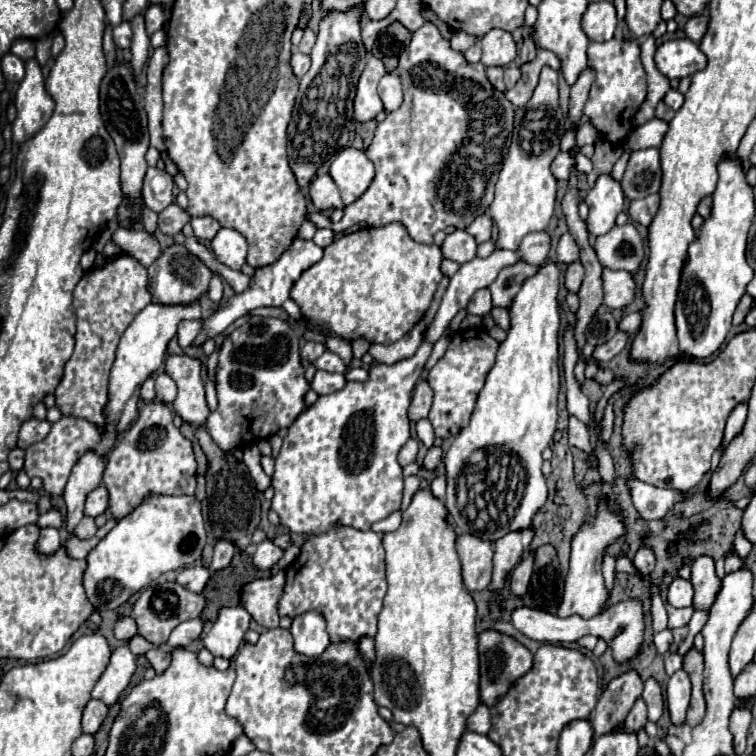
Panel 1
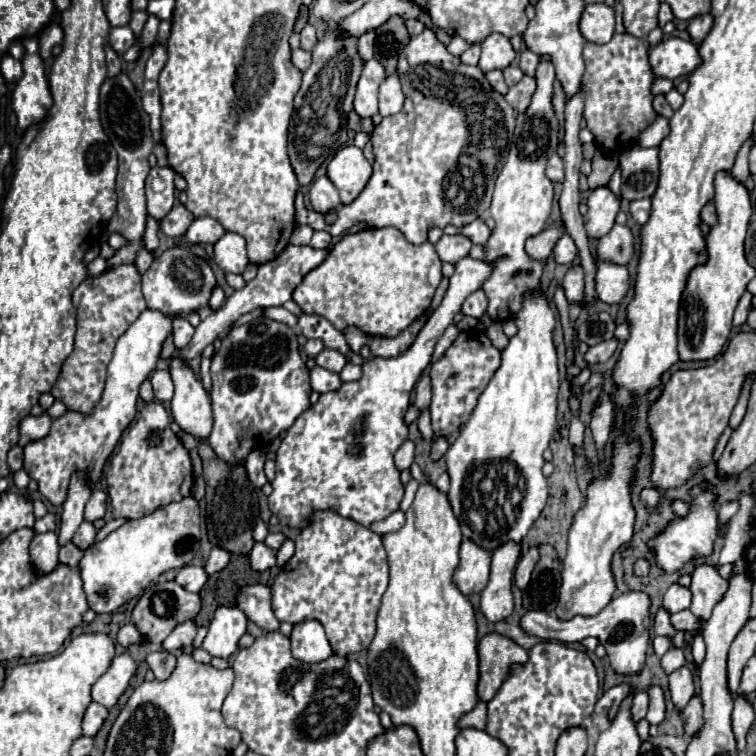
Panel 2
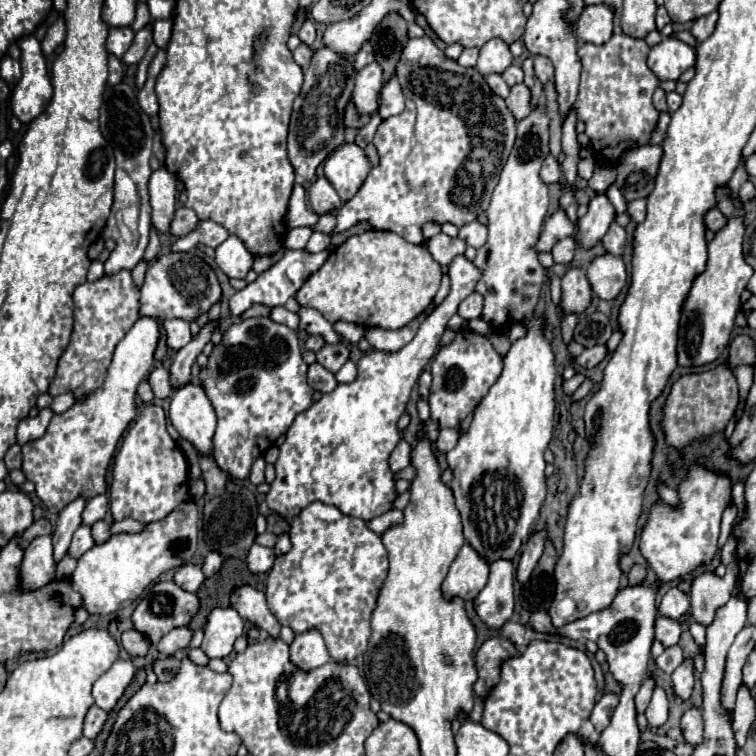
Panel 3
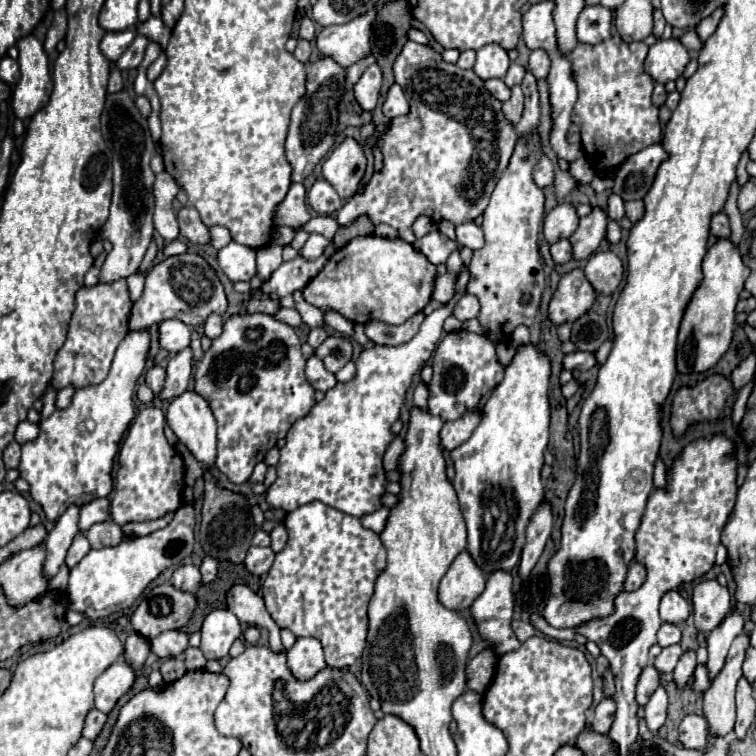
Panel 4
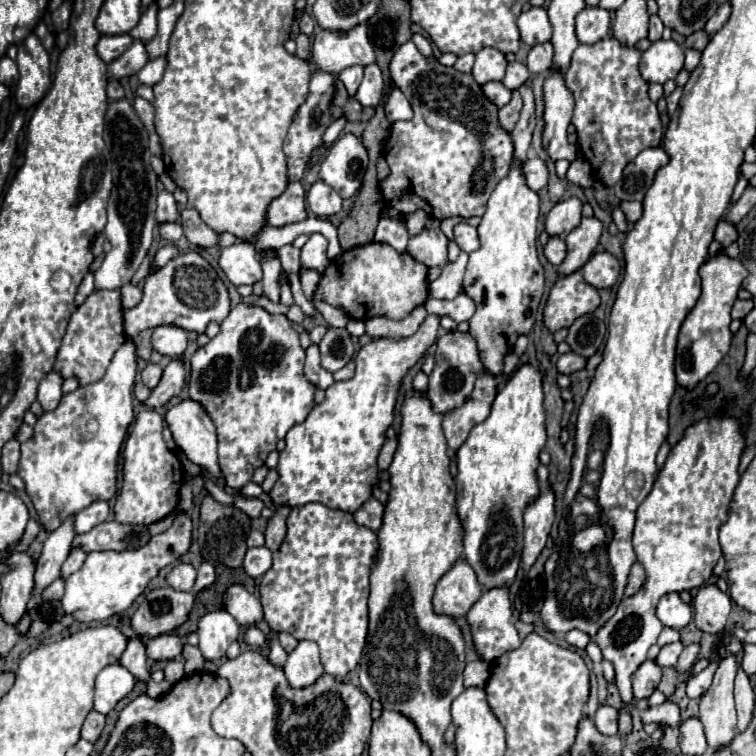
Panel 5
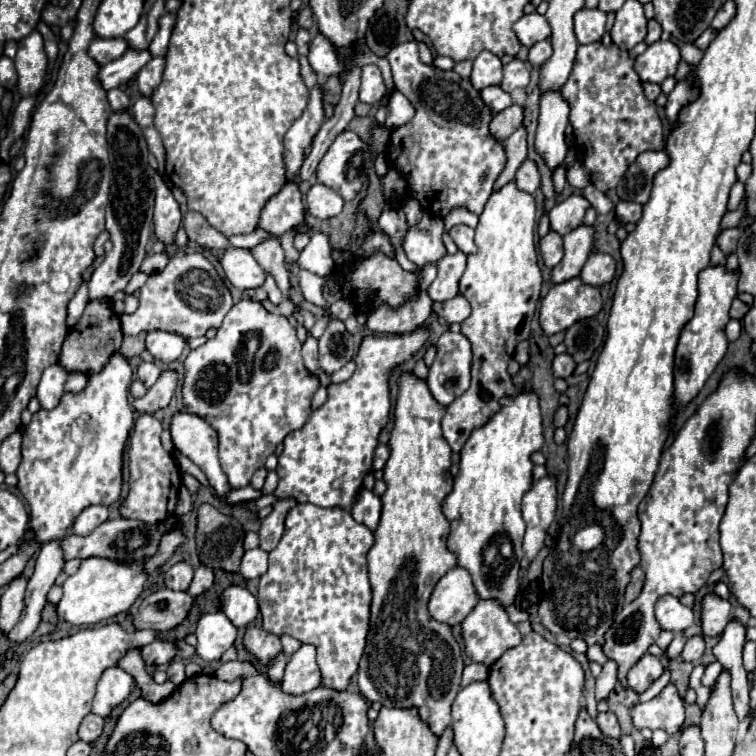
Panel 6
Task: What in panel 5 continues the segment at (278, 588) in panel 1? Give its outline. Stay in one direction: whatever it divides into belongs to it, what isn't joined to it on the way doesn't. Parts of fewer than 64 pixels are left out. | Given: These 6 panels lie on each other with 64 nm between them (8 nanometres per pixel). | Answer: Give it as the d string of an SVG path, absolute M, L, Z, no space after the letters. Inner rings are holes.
M232 584L224 592L224 608L240 626L256 624L264 616L260 600L250 594L242 584ZM276 634L272 636L272 644L270 644L270 654L268 654L268 658L272 660L272 664L276 664L276 668L284 668L284 664L286 664L286 658L288 658L288 656L286 656L284 648L280 646Z

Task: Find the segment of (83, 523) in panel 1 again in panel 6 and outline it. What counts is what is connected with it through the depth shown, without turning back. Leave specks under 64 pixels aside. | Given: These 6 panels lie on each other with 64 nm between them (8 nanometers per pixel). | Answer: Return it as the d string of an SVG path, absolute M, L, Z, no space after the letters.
M76 558L76 560L68 560L68 562L64 564L64 568L62 568L62 572L58 574L56 584L62 584L68 576L72 576L72 574L78 570L78 566L80 566L80 560L78 560L78 558Z

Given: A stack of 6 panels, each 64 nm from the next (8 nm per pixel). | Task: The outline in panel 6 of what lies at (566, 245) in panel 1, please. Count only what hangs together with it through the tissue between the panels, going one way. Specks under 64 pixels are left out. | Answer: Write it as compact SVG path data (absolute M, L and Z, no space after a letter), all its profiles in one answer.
M548 232L544 238L540 238L540 254L544 258L544 264L548 268L554 268L562 256L564 256L564 248L562 248L562 236L558 232Z

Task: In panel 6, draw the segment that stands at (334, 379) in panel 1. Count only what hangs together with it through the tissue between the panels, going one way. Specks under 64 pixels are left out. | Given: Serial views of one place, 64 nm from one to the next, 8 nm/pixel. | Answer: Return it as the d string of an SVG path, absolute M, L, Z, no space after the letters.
M308 332L308 338L306 338L304 344L302 344L302 360L304 360L304 366L306 366L312 374L316 374L316 376L320 378L322 386L328 386L328 384L330 384L330 376L324 374L324 372L320 370L320 366L318 366L318 340L316 340L310 332Z

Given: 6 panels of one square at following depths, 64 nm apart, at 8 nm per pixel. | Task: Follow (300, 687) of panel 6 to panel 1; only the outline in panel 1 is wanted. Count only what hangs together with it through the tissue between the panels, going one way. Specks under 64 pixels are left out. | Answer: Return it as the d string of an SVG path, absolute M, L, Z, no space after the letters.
M306 612L292 620L292 638L294 638L294 650L302 656L320 656L328 644L328 632L326 632L326 620L318 612Z

